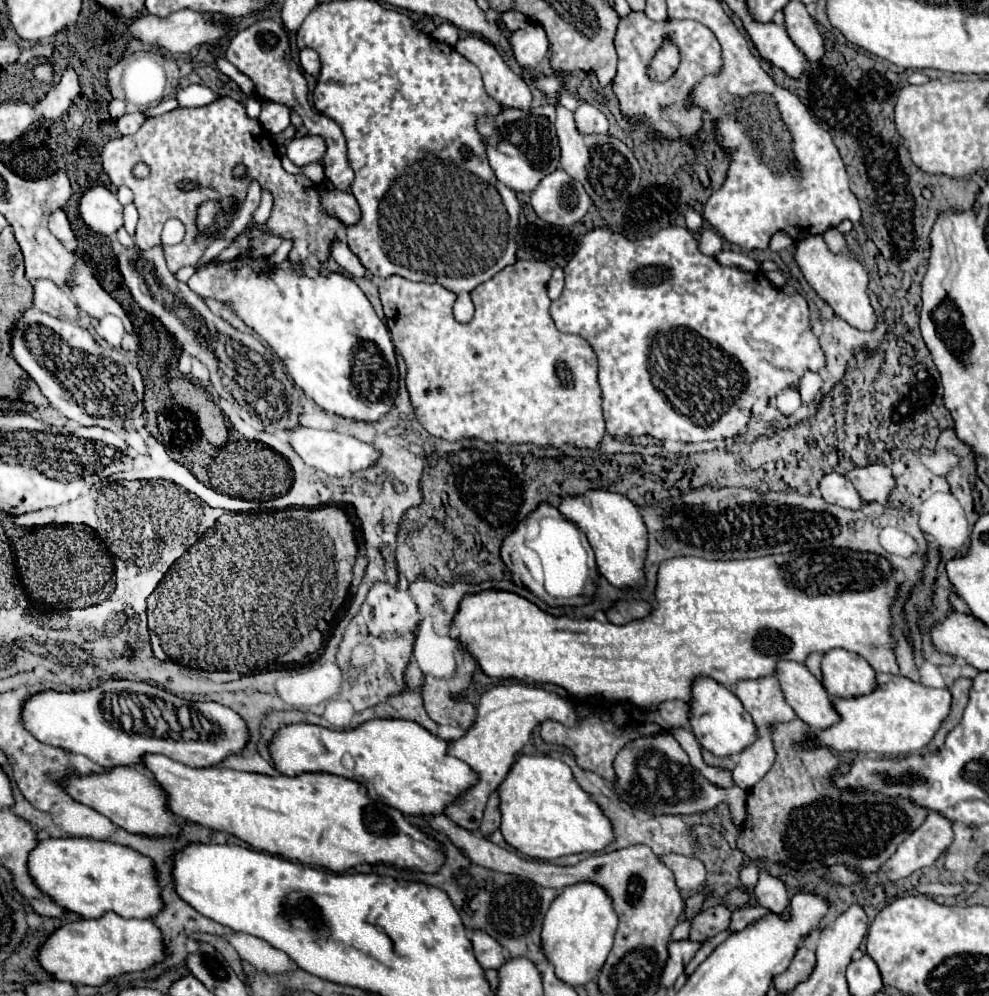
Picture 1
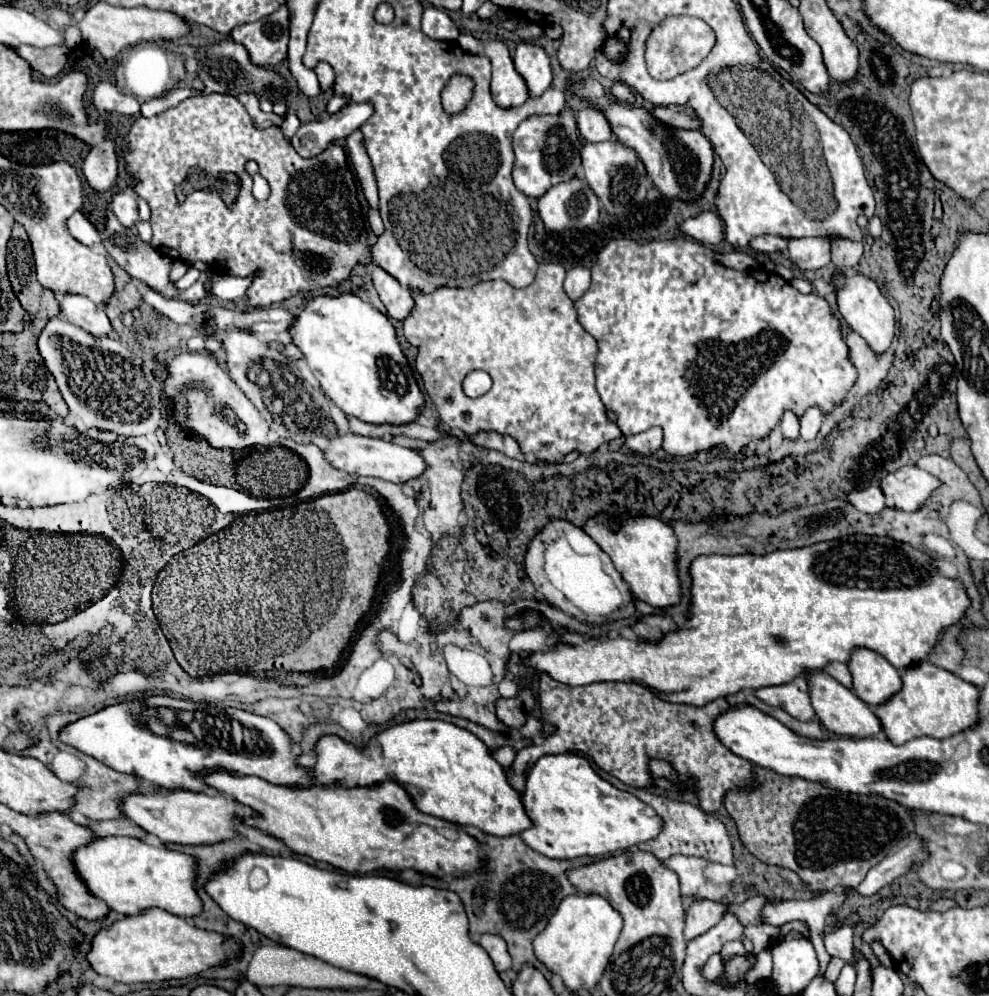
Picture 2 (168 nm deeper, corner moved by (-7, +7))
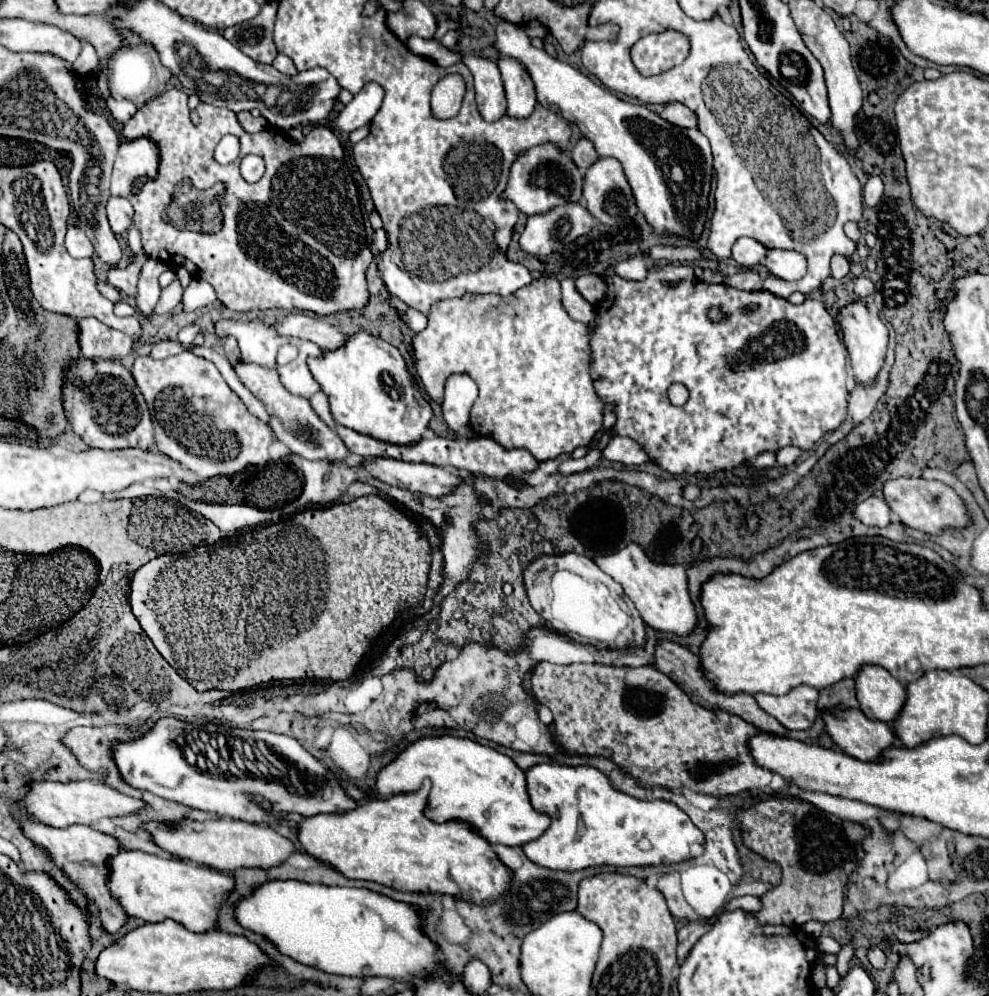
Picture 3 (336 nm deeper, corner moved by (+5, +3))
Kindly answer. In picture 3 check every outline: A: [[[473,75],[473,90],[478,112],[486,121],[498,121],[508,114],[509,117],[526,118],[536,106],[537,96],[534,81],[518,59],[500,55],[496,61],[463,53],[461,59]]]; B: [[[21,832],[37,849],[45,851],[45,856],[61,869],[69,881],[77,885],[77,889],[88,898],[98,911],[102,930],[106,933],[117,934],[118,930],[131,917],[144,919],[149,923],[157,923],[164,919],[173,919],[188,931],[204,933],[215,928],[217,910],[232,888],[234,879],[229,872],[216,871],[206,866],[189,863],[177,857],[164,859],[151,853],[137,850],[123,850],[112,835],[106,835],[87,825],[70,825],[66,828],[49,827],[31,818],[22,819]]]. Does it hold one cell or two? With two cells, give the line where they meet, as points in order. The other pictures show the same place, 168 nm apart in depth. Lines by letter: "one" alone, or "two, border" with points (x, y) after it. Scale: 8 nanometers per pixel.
A: two, border (495, 61), (504, 87), (507, 113)
B: two, border (122, 850), (112, 853), (104, 862), (107, 870), (105, 886), (111, 898), (128, 918)

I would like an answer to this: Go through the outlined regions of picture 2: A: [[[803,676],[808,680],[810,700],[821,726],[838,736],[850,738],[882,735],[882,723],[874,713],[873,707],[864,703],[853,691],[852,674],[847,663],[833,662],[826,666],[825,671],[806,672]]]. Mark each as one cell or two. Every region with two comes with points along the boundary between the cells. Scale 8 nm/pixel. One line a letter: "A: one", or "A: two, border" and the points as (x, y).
A: two, border (824, 672), (827, 672), (846, 687), (852, 689)

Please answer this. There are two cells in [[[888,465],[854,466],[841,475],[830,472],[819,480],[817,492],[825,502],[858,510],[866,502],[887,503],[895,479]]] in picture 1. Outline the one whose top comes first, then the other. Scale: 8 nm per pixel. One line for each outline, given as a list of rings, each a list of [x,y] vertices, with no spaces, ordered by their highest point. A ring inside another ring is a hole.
[[[876,463],[854,466],[846,471],[845,478],[853,484],[863,502],[887,503],[895,479],[888,465]]]
[[[830,472],[822,476],[816,490],[825,502],[851,510],[858,510],[864,504],[853,484],[845,475]]]

